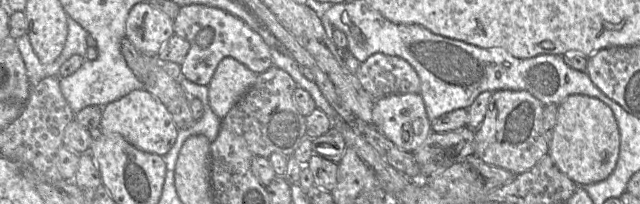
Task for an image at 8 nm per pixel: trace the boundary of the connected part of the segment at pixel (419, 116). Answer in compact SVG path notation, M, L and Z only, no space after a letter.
M419 93L390 95L376 100L372 124L406 152L414 152L432 133L432 123Z

